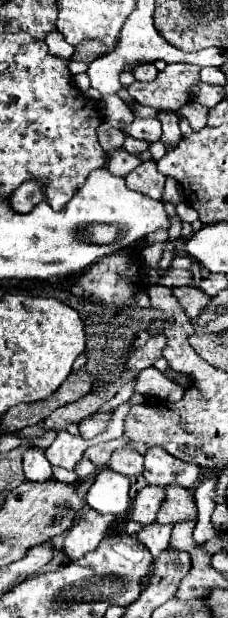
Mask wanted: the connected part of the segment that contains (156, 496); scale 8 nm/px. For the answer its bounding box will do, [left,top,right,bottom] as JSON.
[132,486,166,524]

